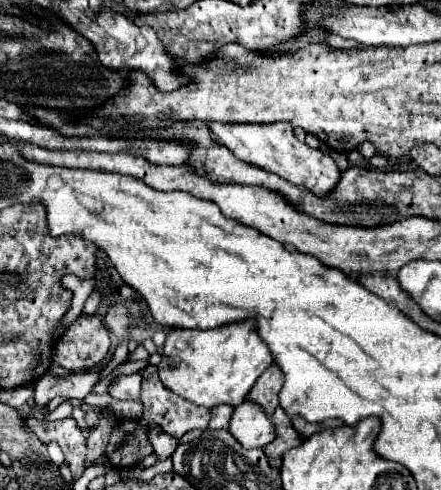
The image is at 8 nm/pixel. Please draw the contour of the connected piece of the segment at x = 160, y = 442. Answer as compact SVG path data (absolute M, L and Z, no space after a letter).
M153 431L153 451L159 455L159 459L165 459L165 457L173 455L177 443L179 441L169 439L169 435L165 435L161 431Z

